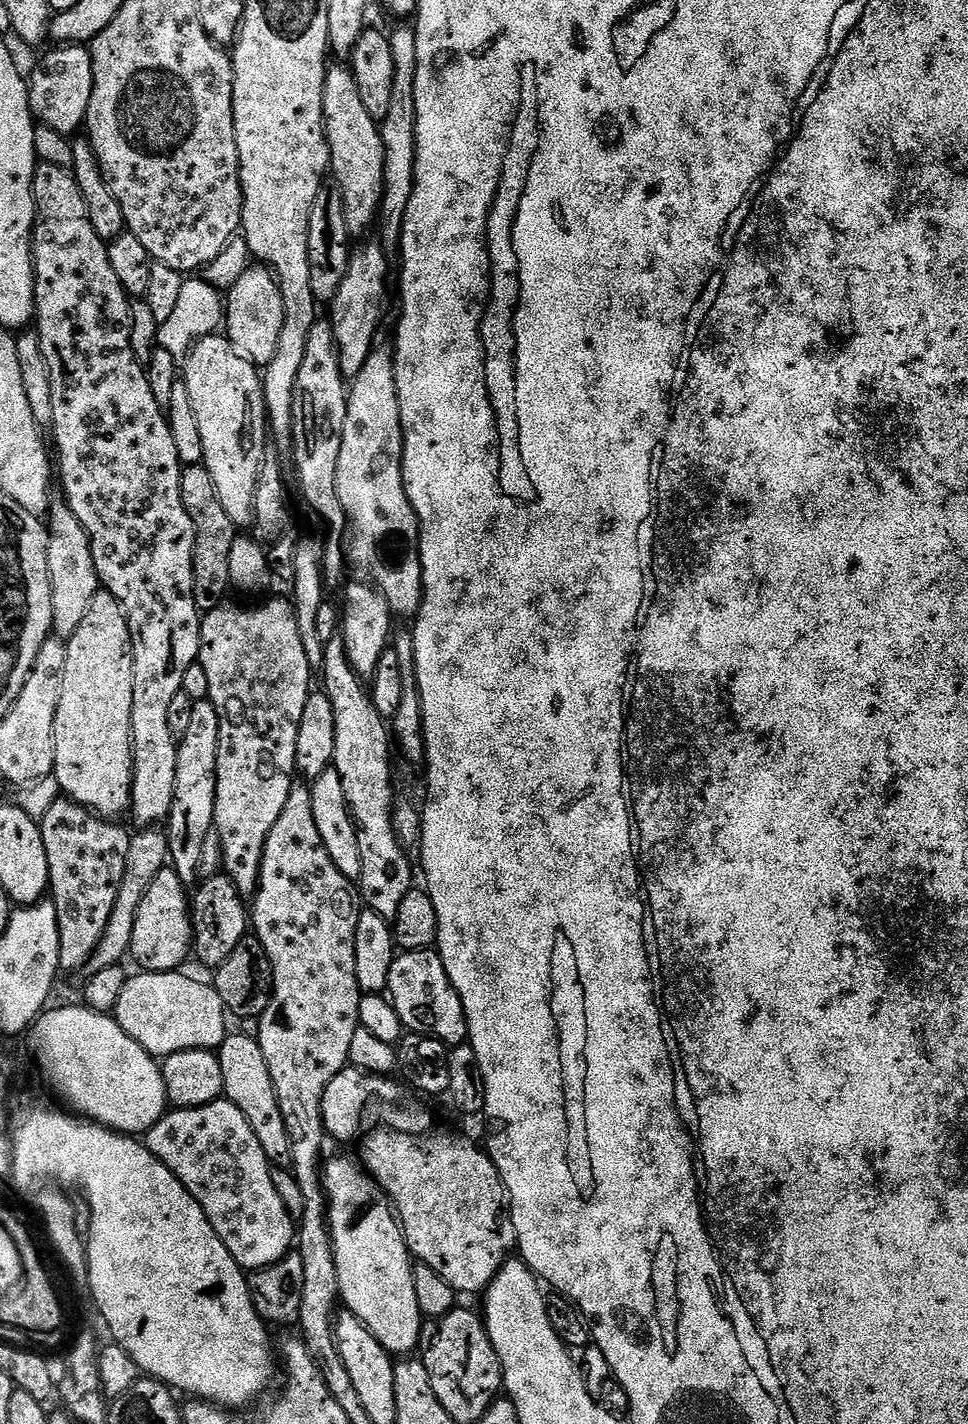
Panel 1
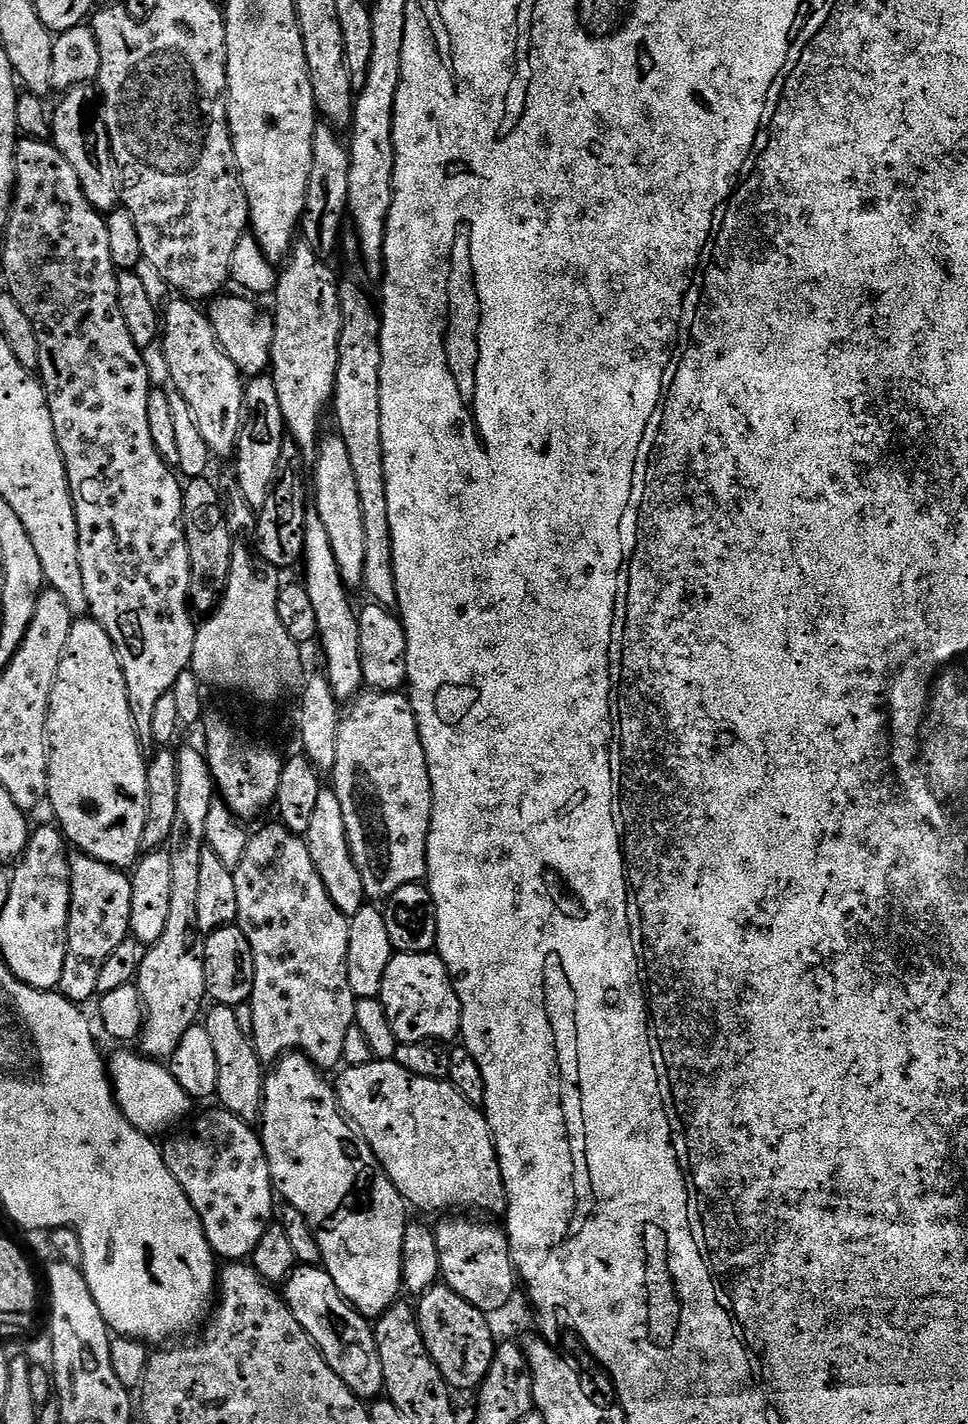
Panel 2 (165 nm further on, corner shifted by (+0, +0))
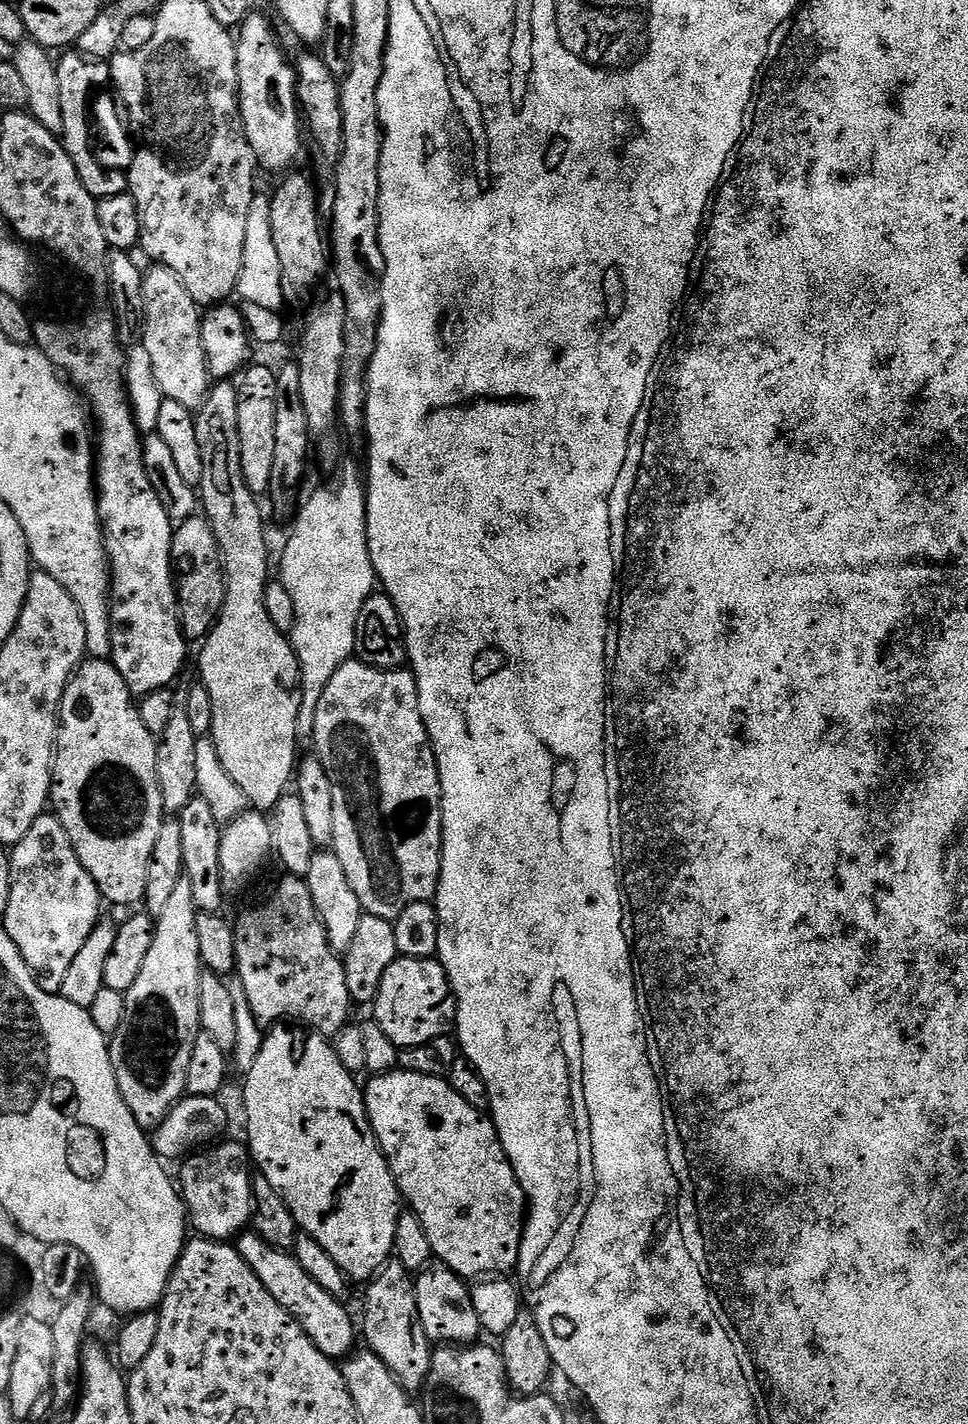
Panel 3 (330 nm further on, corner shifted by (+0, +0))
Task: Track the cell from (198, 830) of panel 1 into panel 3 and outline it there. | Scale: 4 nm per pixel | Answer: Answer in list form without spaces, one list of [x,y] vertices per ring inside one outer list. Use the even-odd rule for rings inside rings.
[[[184,876],[172,891],[162,914],[155,917],[156,929],[154,942],[150,942],[150,954],[146,954],[146,962],[142,962],[142,970],[134,981],[134,986],[130,986],[130,990],[123,993],[124,1013],[121,1024],[110,1036],[108,1053],[114,1066],[118,1090],[126,1106],[130,1106],[130,1114],[134,1114],[140,1127],[145,1130],[155,1129],[171,1108],[184,1099],[188,1090],[186,1074],[190,1070],[190,1054],[194,1051],[194,1042],[202,1031],[198,1010],[198,982],[202,965],[198,950],[196,914],[194,894],[190,894],[190,878]]]

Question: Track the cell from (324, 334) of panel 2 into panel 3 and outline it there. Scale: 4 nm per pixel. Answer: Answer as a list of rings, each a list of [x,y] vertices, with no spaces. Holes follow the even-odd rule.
[[[289,171],[283,177],[285,180],[277,186],[276,193],[270,196],[270,230],[274,233],[278,262],[282,262],[282,286],[289,301],[306,295],[315,286],[324,268],[326,272],[326,232],[320,229],[322,213],[318,203],[318,188],[312,185],[310,177],[296,171]]]

